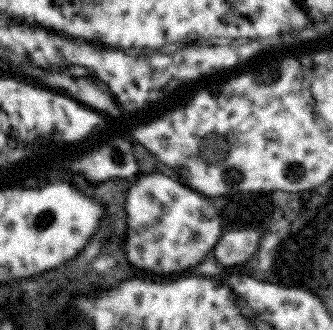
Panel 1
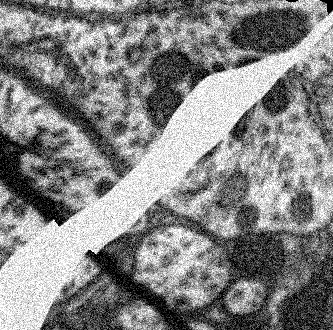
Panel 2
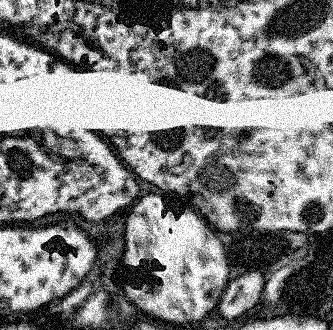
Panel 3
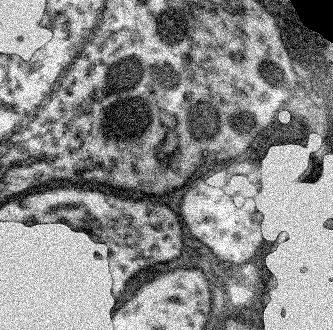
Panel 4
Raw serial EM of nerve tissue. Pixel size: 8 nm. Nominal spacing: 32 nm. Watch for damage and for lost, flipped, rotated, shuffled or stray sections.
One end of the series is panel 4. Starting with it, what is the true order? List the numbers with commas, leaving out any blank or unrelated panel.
4, 3, 2, 1

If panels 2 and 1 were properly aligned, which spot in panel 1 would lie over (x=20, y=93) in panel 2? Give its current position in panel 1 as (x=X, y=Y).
(x=76, y=112)

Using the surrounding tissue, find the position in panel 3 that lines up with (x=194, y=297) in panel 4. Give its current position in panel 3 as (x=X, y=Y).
(x=64, y=274)

